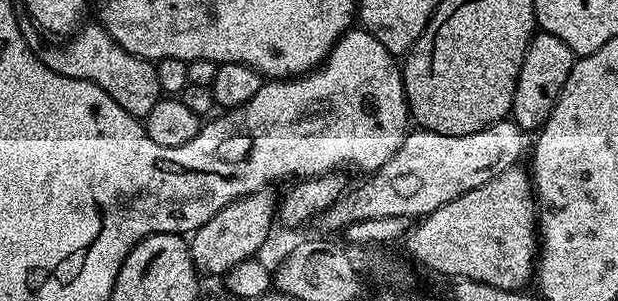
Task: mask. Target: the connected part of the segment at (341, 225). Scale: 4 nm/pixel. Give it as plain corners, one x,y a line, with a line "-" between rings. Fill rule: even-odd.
510,118
497,122
491,128
477,130
477,134
450,136
422,130
408,131
397,154
372,173
360,188
352,187
337,202
333,202
333,206
326,208
318,217
317,224
327,231
324,233
335,234
331,232
338,228
339,231
346,229
348,224
365,218
428,216
433,210
445,206
445,202
453,202
453,198
461,198
461,194
469,194
469,190
485,186
489,178
497,178
497,174
506,168
516,167
523,152
523,140
525,133

